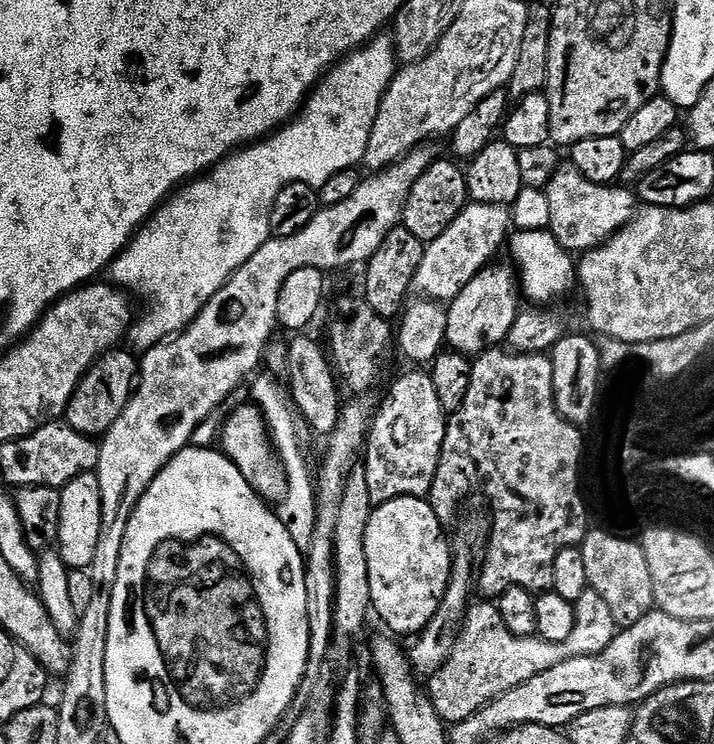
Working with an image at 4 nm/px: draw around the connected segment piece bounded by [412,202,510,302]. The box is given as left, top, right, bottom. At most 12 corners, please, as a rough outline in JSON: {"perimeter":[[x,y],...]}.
{"perimeter":[[469,203],[412,283],[451,302],[509,236],[508,208]]}

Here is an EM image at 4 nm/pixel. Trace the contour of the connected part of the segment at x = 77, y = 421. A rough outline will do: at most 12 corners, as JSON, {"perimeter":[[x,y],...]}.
{"perimeter":[[113,350],[68,403],[66,423],[103,437],[138,383],[138,360]]}

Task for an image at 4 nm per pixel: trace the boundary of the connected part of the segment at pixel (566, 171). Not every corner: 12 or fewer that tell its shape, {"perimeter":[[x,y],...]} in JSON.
{"perimeter":[[561,165],[545,188],[550,232],[592,251],[638,210],[620,184]]}

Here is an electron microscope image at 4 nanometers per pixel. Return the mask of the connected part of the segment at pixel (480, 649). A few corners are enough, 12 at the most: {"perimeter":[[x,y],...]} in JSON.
{"perimeter":[[602,594],[575,601],[570,638],[515,636],[473,603],[427,695],[445,725],[575,656],[618,626]]}

